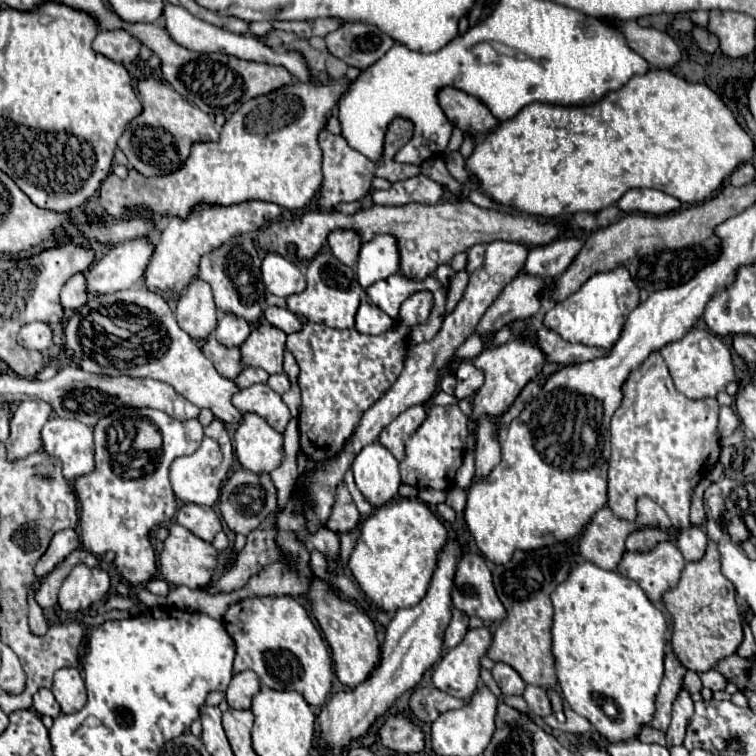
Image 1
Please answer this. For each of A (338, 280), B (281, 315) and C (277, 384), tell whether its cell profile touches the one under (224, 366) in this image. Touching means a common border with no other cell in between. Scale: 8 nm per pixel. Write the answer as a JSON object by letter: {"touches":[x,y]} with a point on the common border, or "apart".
{"A":"apart","B":"apart","C":"apart"}

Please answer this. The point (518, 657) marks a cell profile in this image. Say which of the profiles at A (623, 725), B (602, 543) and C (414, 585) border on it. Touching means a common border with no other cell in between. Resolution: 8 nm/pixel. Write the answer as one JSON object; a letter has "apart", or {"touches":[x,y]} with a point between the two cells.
{"A":{"touches":[552,620]},"B":{"touches":[577,552]},"C":"apart"}

